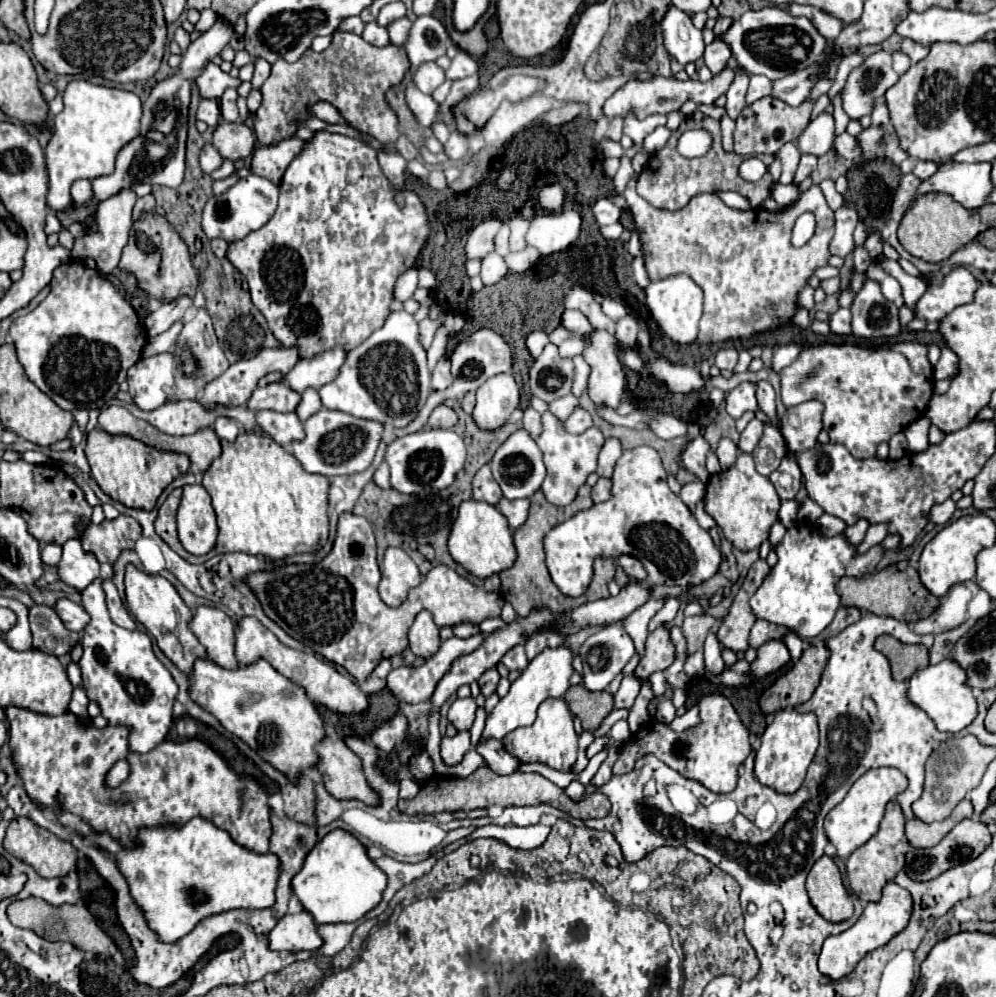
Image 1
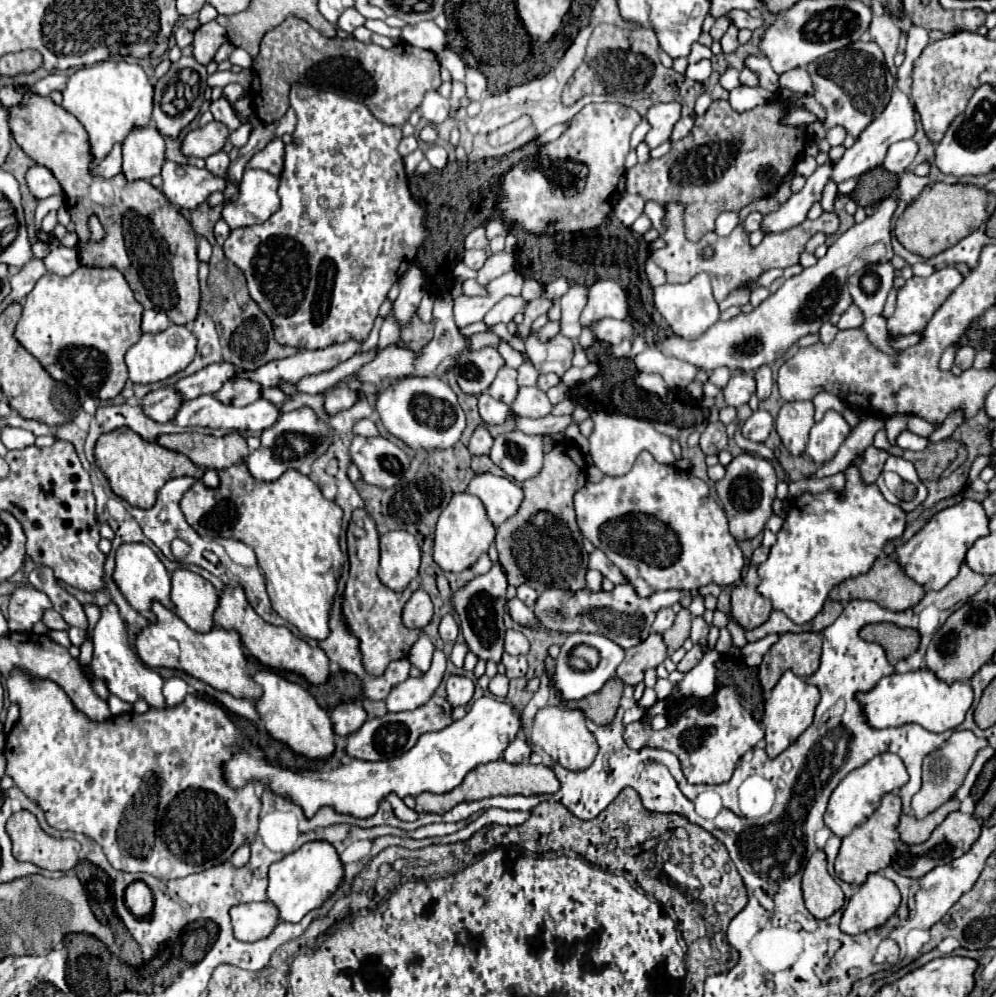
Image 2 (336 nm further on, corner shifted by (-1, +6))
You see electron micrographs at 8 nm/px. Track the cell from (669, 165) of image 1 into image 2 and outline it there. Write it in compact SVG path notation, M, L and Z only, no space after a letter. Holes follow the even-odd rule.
M775 97L763 105L757 105L751 111L737 113L731 109L729 101L713 101L703 117L695 117L693 131L687 137L675 141L665 157L637 163L635 167L627 169L627 193L637 193L645 201L655 201L661 207L665 207L667 203L681 203L685 209L685 235L691 241L699 241L707 231L713 231L719 213L741 211L751 201L767 197L803 157L807 143L805 127L781 123L785 113L795 107L795 103L783 103Z

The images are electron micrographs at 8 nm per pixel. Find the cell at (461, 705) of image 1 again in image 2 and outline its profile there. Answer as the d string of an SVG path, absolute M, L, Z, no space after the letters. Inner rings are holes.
M449 675L447 677L447 701L457 707L457 705L467 705L473 697L473 681L463 675Z

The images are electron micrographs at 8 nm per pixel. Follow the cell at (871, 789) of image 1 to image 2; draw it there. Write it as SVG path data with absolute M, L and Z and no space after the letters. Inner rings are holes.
M881 753L875 755L871 761L867 761L865 765L853 769L831 793L827 811L825 811L825 825L837 835L837 837L847 837L859 823L865 823L871 813L879 807L879 801L883 795L901 789L905 783L909 781L909 773L901 761L899 755L895 753Z

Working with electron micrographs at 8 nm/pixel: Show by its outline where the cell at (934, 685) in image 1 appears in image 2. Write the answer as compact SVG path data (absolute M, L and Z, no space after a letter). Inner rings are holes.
M919 669L909 673L887 675L873 689L865 693L855 693L855 699L859 701L861 713L871 729L887 729L917 723L927 731L943 733L963 723L965 713L973 703L973 689L967 681L945 683L937 679L929 669Z

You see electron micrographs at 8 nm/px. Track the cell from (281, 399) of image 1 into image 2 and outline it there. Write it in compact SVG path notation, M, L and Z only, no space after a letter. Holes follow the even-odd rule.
M233 377L227 383L223 383L223 387L217 393L213 393L213 397L225 405L243 407L261 397L261 385L255 381L249 381L249 379Z

